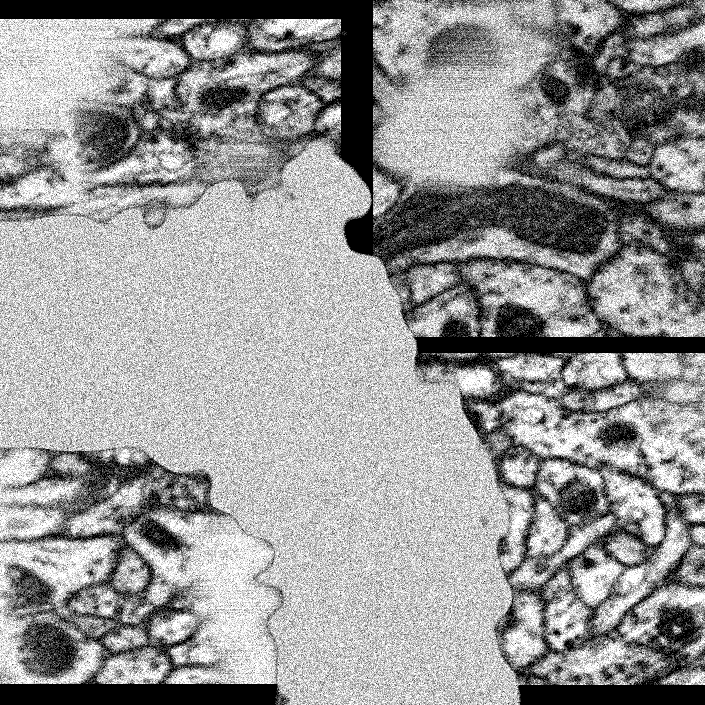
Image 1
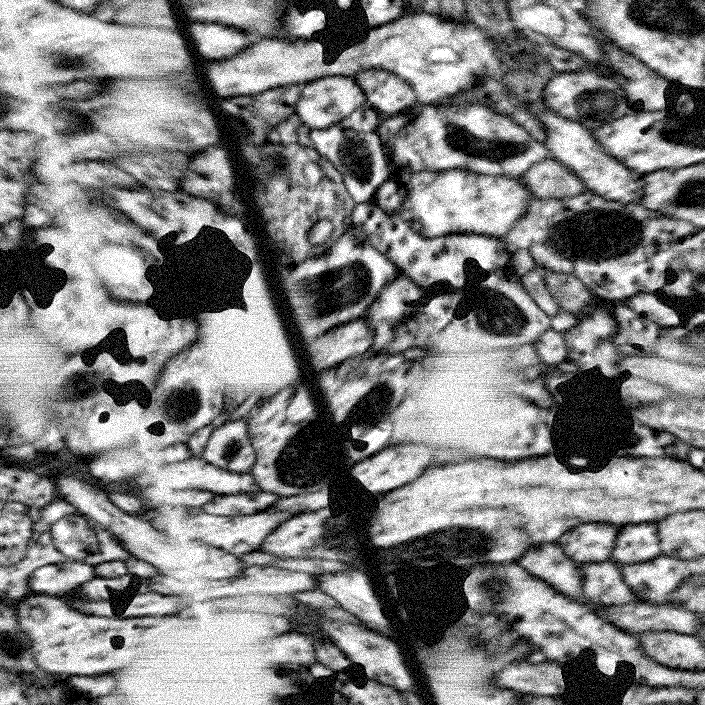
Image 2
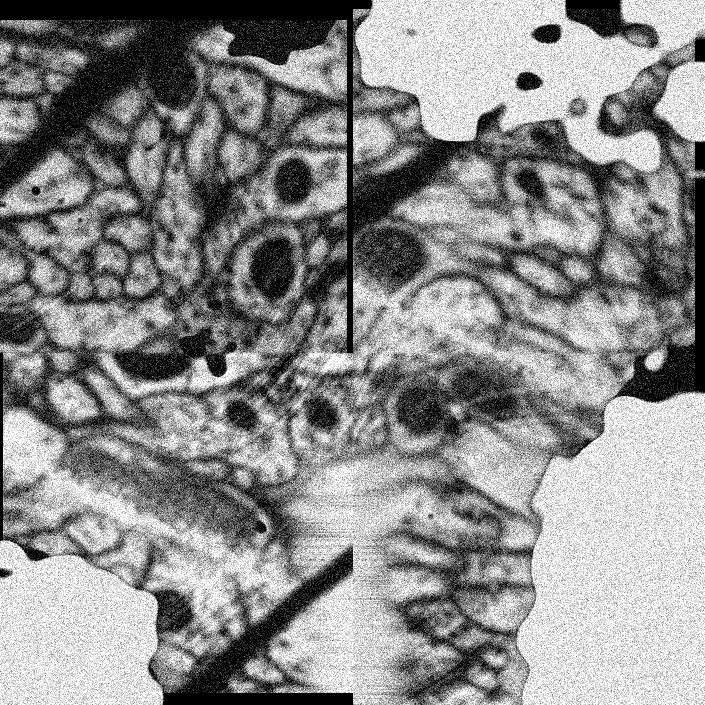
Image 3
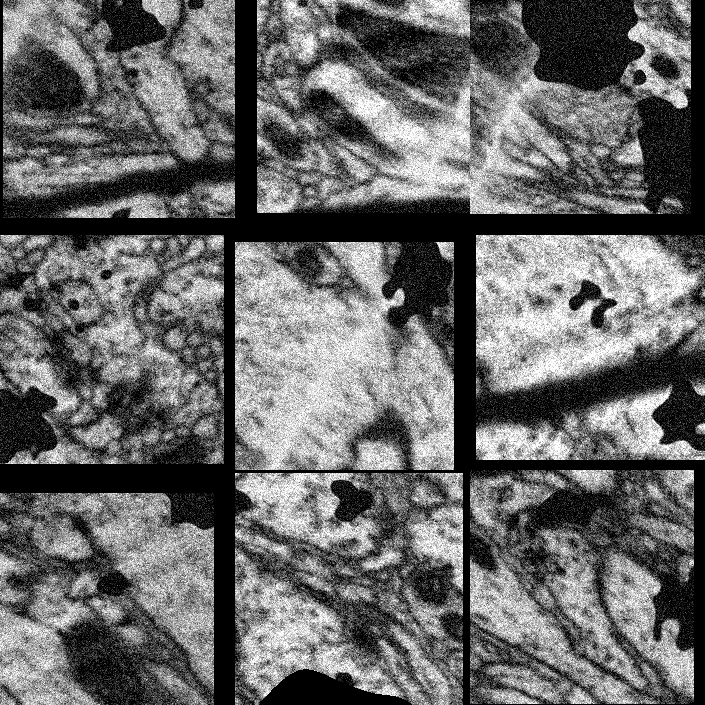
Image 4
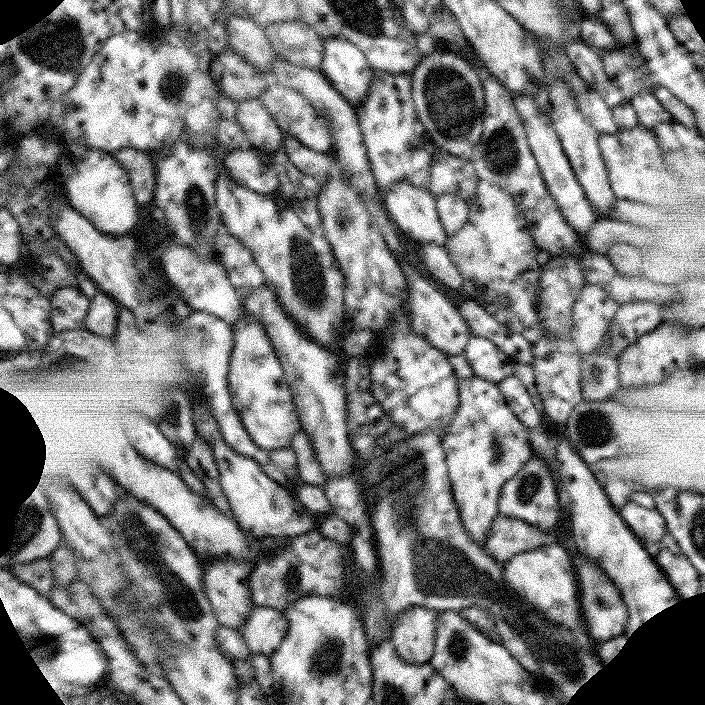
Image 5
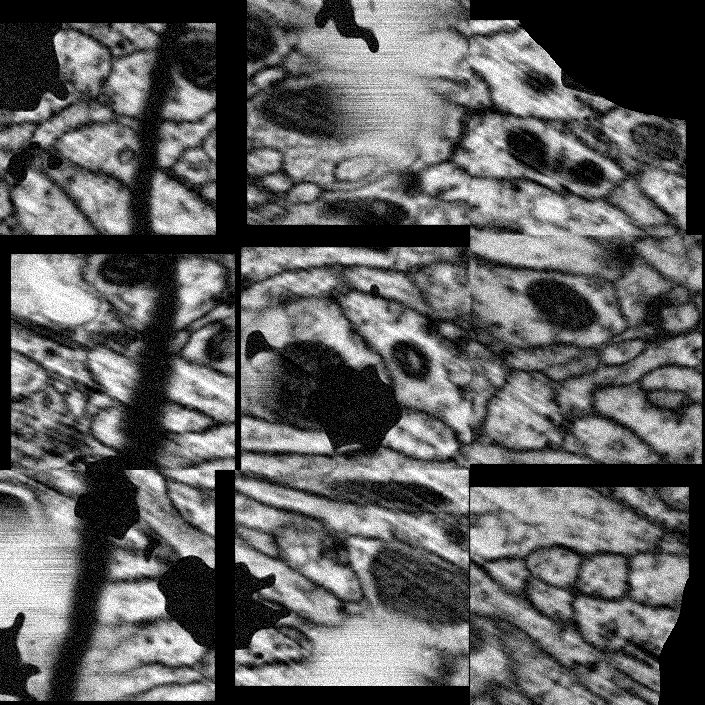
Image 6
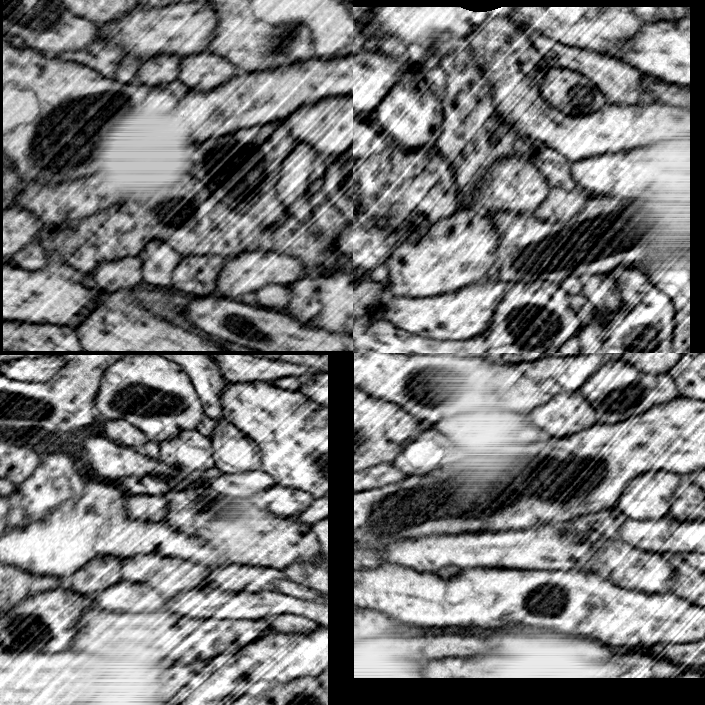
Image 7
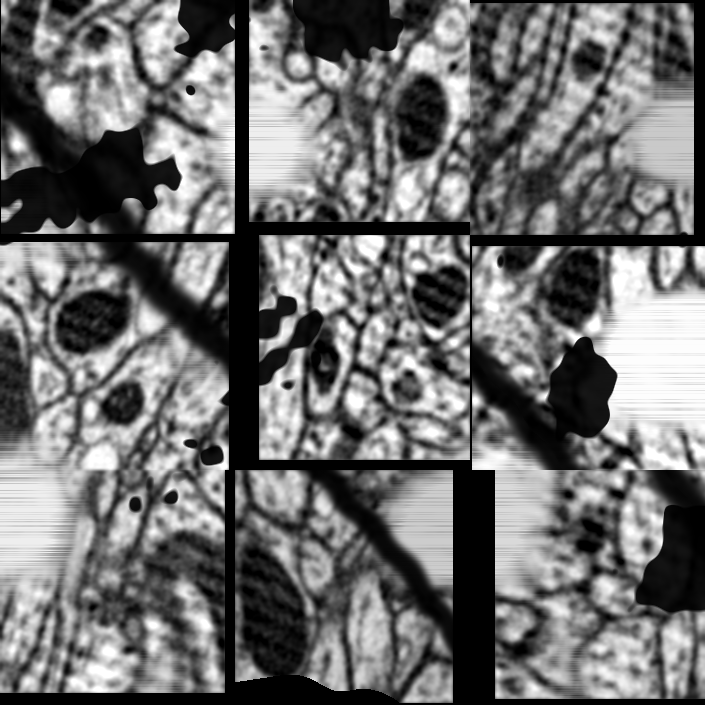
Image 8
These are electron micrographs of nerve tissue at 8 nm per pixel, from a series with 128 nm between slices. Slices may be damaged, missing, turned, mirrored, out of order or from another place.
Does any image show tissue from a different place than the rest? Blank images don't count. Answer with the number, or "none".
4

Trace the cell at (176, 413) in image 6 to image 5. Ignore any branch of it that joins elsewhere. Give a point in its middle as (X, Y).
(415, 212)

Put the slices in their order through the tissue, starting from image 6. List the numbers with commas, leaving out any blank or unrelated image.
6, 2, 8, 7, 3, 1, 5

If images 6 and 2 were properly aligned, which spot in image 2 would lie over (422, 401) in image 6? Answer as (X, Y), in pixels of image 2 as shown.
(385, 439)

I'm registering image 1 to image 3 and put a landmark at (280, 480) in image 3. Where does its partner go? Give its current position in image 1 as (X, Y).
(617, 163)

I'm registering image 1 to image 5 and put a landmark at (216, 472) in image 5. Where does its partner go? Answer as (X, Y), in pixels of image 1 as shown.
(665, 82)

